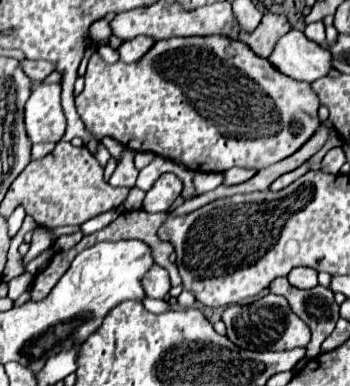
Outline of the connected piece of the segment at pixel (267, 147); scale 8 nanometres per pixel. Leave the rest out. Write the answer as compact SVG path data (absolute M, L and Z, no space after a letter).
M190 36L158 40L132 64L106 64L92 54L86 68L84 90L76 96L76 110L90 134L98 140L110 136L130 150L150 150L178 160L190 170L224 172L232 166L266 168L294 154L318 128L318 98L308 82L282 76L268 58L258 58L250 46L222 36Z

